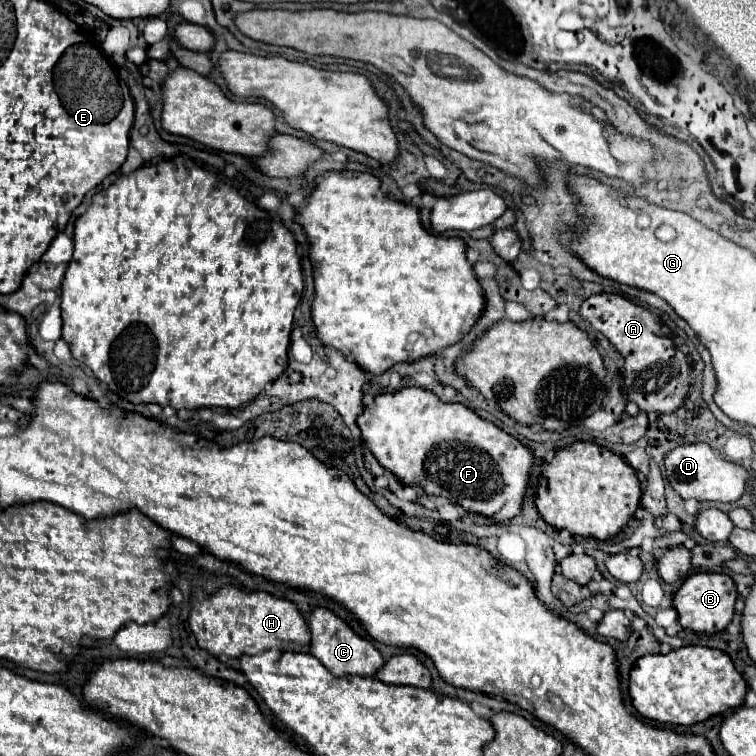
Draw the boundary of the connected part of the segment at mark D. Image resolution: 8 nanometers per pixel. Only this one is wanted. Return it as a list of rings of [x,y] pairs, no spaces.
[[[705,442],[681,444],[665,454],[665,478],[671,488],[683,498],[713,500],[713,502],[735,502],[745,490],[747,472],[743,466],[719,458],[713,448]]]

